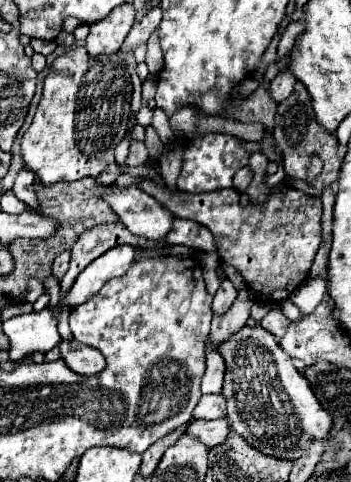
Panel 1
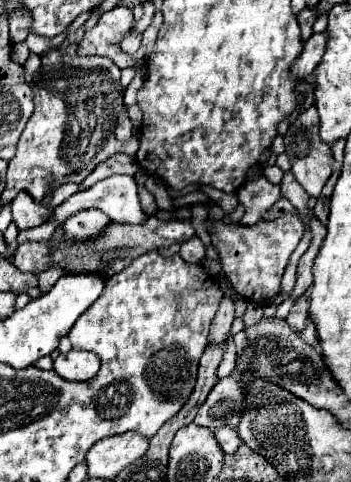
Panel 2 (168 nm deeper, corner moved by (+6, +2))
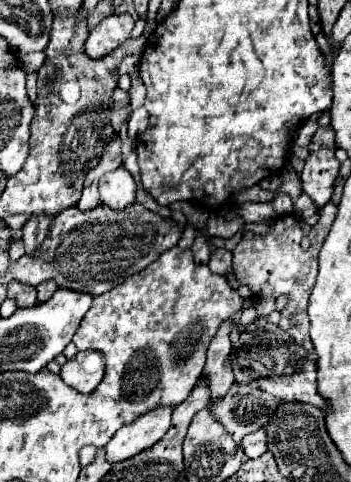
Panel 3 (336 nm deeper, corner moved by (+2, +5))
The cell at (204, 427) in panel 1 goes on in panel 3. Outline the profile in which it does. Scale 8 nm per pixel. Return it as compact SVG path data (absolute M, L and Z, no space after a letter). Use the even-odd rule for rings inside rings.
M257 430L257 432L253 432L253 434L247 434L245 438L243 438L243 442L241 442L241 448L243 448L243 452L245 452L245 456L247 458L257 458L257 456L261 456L263 452L267 452L267 444L265 444L265 432L263 430Z

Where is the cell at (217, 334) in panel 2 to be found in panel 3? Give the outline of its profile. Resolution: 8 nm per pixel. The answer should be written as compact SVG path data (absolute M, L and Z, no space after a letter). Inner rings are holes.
M233 318L225 320L207 348L207 364L203 374L209 378L211 384L211 402L219 400L229 390L229 384L235 380L229 364L229 352L231 352L229 332L233 330L233 324L235 324Z

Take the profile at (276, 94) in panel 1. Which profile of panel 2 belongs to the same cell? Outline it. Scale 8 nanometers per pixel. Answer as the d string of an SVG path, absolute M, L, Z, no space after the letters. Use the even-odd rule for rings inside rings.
M323 31L323 33L313 33L313 37L309 41L305 41L305 49L293 65L295 75L301 75L301 77L307 75L309 77L315 71L317 63L321 63L321 55L325 53L327 37L329 37L329 33Z

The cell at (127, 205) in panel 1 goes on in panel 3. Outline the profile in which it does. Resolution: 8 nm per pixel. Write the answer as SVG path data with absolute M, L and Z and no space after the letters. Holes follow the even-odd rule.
M117 168L101 178L101 202L111 210L125 210L135 202L135 182L125 168Z

